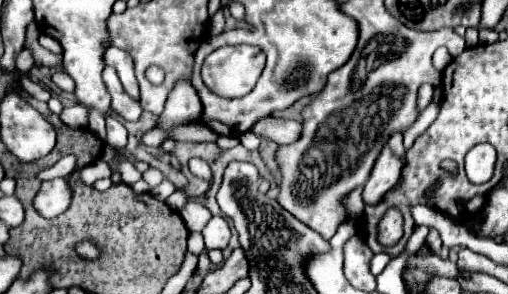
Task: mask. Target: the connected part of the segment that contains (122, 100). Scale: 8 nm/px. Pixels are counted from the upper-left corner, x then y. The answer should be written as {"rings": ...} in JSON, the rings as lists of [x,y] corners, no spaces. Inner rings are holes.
{"rings":[[[104,67],[102,79],[104,79],[104,85],[106,85],[110,97],[112,97],[112,105],[110,105],[112,111],[114,111],[116,115],[120,115],[122,119],[126,119],[126,121],[138,121],[138,117],[140,117],[140,113],[142,113],[140,103],[136,103],[132,97],[128,97],[128,95],[124,93],[124,89],[122,89],[122,85],[120,85],[120,79],[118,79],[118,75],[114,73],[114,69]]]}

